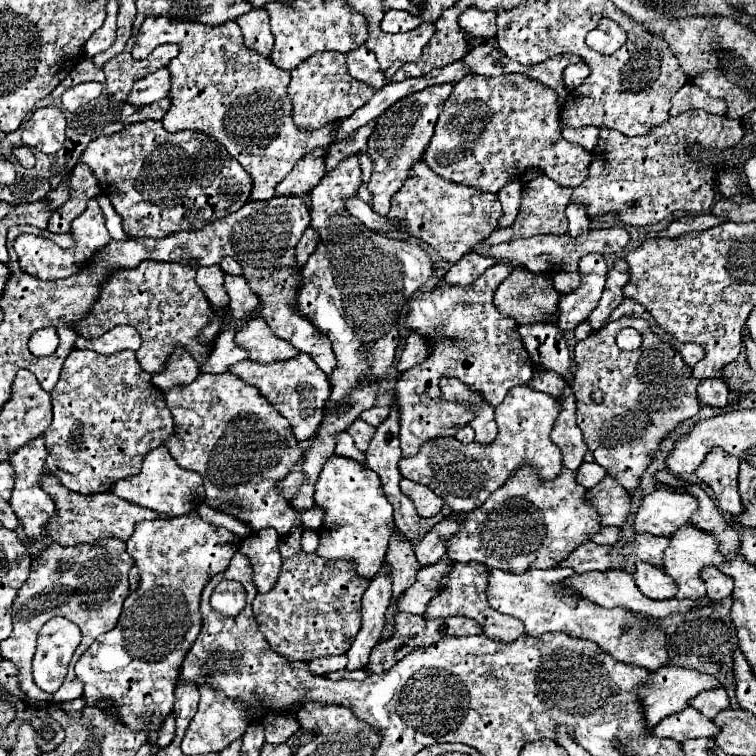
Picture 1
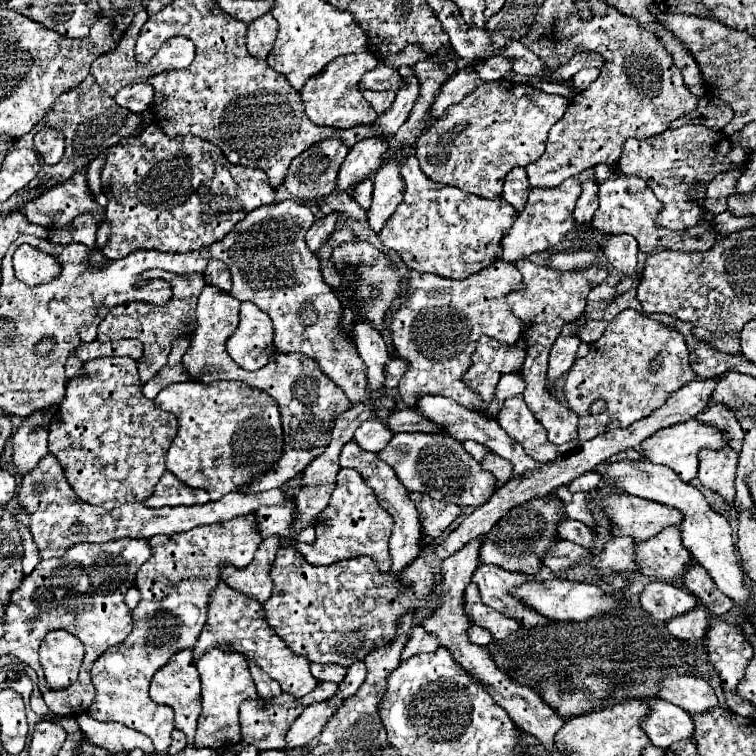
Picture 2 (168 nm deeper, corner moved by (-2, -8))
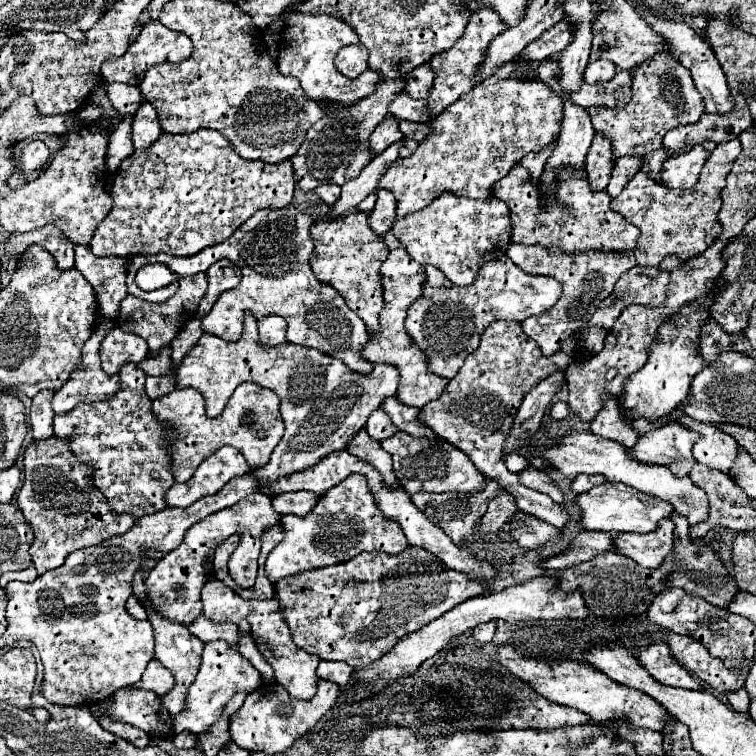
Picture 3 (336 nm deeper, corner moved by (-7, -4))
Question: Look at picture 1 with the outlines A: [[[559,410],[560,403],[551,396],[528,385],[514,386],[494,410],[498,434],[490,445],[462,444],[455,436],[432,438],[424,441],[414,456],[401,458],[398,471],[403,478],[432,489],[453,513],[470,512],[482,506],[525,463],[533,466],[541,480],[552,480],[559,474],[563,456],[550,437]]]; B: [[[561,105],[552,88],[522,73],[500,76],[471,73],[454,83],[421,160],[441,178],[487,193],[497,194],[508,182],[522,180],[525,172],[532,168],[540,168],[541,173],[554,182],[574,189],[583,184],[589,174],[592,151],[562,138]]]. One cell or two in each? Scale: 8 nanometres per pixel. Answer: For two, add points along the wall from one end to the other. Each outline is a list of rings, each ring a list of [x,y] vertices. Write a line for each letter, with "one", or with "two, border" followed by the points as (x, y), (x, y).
A: one
B: one

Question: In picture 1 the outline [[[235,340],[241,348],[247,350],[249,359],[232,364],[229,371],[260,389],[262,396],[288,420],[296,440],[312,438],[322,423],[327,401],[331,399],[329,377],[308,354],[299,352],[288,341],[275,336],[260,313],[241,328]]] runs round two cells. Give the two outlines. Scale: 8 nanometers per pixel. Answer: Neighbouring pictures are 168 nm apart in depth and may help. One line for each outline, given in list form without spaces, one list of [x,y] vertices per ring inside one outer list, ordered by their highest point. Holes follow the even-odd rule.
[[[260,313],[237,333],[236,342],[247,350],[249,359],[258,363],[289,360],[299,353],[292,344],[272,333]]]
[[[299,352],[289,360],[264,364],[246,359],[232,364],[229,371],[260,389],[262,396],[288,420],[296,440],[309,440],[316,434],[326,412],[327,401],[331,399],[331,385],[329,377],[308,354]]]

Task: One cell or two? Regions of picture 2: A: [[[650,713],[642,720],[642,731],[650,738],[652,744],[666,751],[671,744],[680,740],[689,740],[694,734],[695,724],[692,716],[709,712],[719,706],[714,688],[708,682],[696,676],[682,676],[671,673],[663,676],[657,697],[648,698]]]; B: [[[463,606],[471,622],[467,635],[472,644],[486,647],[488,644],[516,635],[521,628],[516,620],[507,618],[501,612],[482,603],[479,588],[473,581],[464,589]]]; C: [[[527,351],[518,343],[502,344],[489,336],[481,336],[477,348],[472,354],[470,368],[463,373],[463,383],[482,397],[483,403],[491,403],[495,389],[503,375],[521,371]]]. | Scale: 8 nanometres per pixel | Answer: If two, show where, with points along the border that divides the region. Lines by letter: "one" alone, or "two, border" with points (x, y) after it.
A: two, border (657, 697), (662, 697), (678, 705), (691, 717)
B: two, border (471, 625), (475, 624), (483, 627), (492, 636), (494, 641)
C: one

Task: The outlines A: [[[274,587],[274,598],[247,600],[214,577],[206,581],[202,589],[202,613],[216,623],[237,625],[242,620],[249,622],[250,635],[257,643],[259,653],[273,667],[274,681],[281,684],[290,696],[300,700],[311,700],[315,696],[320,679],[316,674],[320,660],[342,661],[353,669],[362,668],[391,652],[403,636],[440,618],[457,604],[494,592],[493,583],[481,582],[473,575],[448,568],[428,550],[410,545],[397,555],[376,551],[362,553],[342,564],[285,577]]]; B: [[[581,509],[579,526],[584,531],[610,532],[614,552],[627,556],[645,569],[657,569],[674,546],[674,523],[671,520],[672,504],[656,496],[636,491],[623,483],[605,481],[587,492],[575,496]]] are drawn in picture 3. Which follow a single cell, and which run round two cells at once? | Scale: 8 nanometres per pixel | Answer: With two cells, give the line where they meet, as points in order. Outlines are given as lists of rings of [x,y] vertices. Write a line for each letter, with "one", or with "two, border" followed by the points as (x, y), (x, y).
A: two, border (277, 597), (280, 607), (279, 613), (289, 628), (292, 641), (320, 659)
B: two, border (669, 517), (662, 518), (652, 531), (645, 533), (621, 531), (612, 535)

